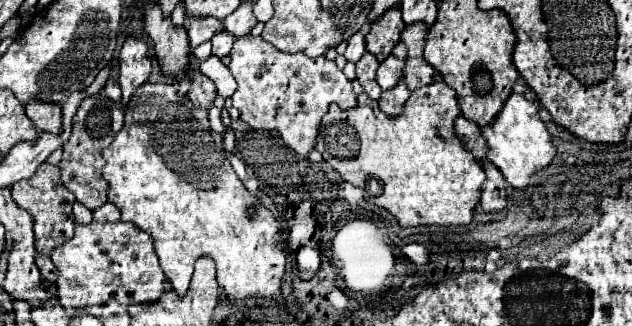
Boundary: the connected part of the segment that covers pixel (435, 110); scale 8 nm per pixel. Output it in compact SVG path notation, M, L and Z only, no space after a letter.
M443 82L421 86L405 102L399 116L387 116L379 108L377 100L371 100L365 94L359 94L357 100L359 104L351 110L341 110L337 104L329 106L317 134L317 150L321 156L341 174L345 182L363 188L367 202L389 210L401 226L469 224L485 182L485 172L479 160L465 150L453 130L453 122L459 116L455 92Z

